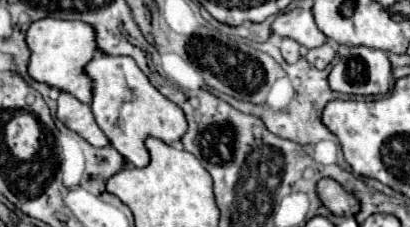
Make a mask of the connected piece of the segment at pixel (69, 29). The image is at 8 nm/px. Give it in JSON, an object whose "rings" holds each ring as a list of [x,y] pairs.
{"rings":[[[39,19],[31,23],[27,31],[27,47],[31,51],[29,57],[29,77],[39,83],[47,83],[59,91],[71,93],[83,103],[91,103],[91,81],[83,73],[83,67],[91,61],[93,53],[97,51],[95,33],[91,25],[83,21],[63,21],[63,19]]]}

